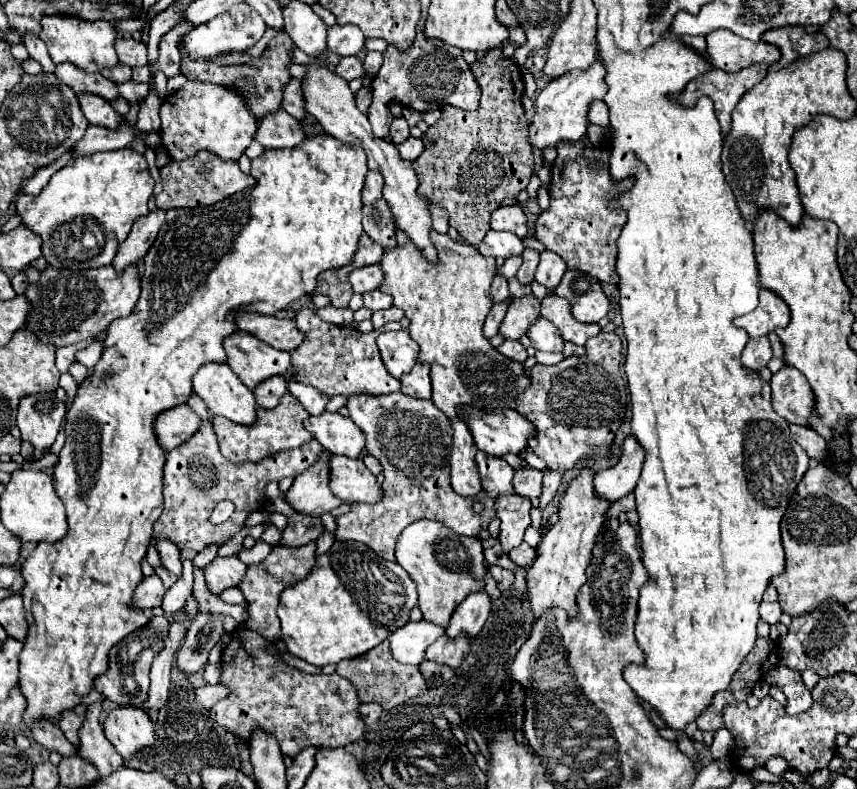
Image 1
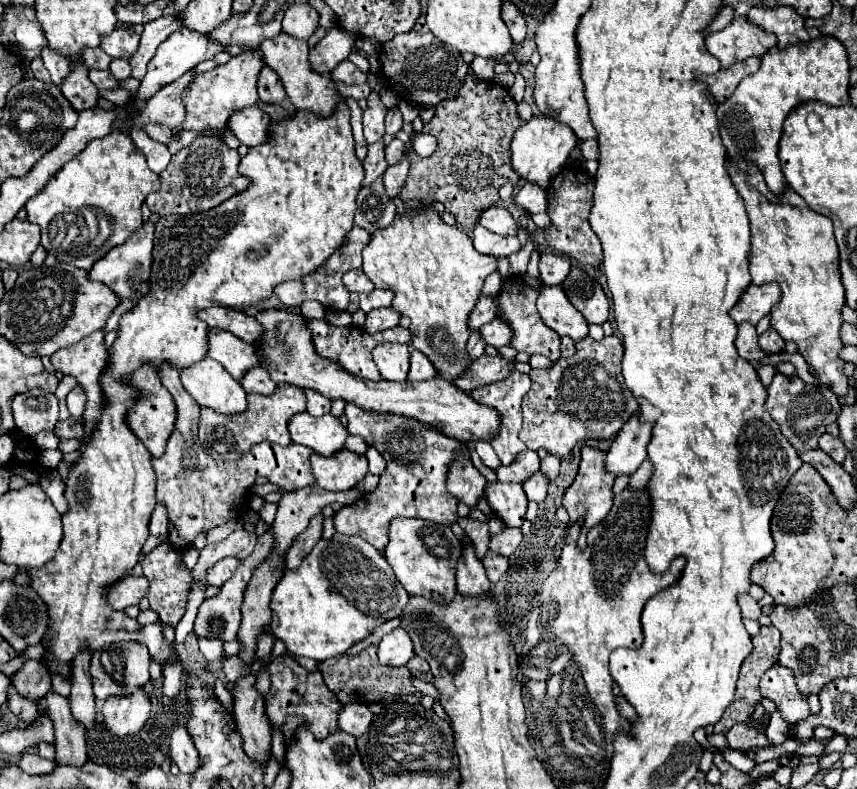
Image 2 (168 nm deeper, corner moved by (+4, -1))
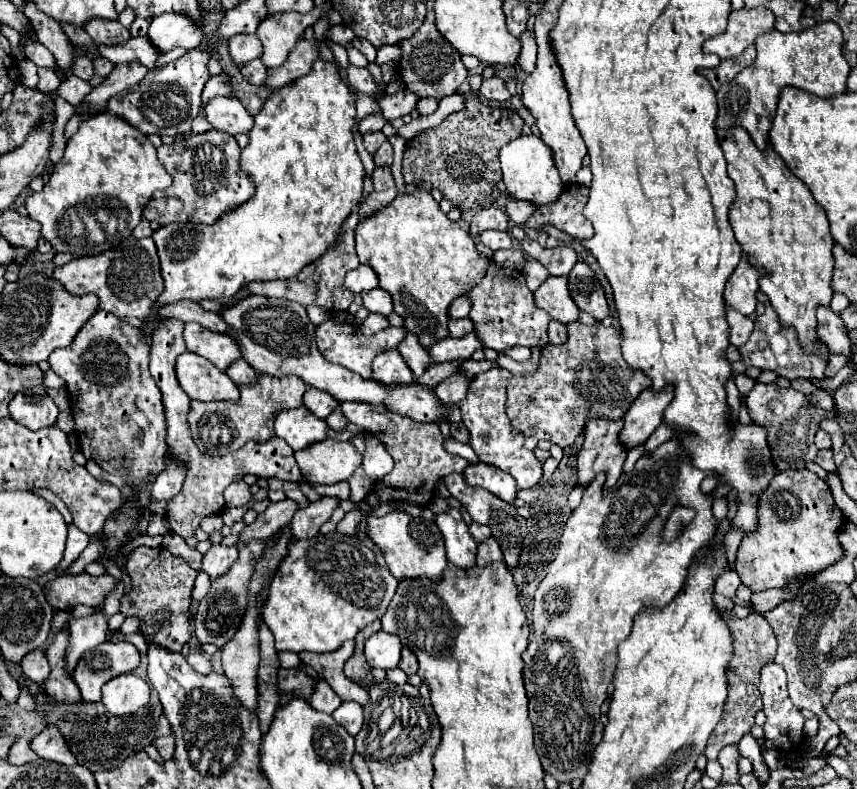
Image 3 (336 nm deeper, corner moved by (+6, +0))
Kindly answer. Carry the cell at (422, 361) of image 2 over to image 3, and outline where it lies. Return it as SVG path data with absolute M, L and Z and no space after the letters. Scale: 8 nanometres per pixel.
M408 333L406 339L398 345L398 351L402 353L404 361L408 363L408 367L412 369L412 373L416 377L424 375L424 371L430 365L430 353L426 353L426 349L422 345L418 345L418 339L412 333Z

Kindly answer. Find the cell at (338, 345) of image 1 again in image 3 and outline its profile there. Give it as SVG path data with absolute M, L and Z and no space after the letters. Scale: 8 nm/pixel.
M328 319L316 327L316 343L326 361L338 363L338 365L362 375L364 379L370 379L372 377L372 359L382 351L398 347L400 341L404 341L406 333L408 333L406 327L388 327L388 329L380 331L378 335L366 337L360 333L358 325L354 325L354 323L336 323L336 321Z

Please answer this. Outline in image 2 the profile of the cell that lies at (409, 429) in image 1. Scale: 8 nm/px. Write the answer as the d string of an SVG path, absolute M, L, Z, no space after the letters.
M346 404L346 418L348 432L364 438L368 446L376 446L376 450L386 460L386 470L380 476L376 490L372 490L350 506L342 506L342 510L336 512L336 532L346 536L360 536L370 542L376 550L382 550L388 542L388 522L392 518L406 516L440 524L450 524L458 520L458 500L448 494L446 478L452 460L458 454L468 456L468 448L460 440L444 436L440 430L424 426L424 422L416 422L414 418L400 418L396 414L376 414L352 404Z

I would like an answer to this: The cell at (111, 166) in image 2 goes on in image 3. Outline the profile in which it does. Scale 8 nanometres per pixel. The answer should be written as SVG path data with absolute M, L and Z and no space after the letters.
M98 113L80 125L78 133L68 141L64 157L54 163L44 189L32 193L24 205L28 209L28 217L42 225L42 237L50 241L58 253L84 257L104 253L122 239L128 239L132 229L140 223L142 209L150 201L152 193L170 185L172 177L160 165L156 149L148 137L112 113Z

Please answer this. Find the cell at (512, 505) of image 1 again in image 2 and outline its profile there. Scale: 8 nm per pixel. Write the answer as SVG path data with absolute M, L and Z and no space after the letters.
M486 482L486 500L504 526L522 526L528 500L520 482Z

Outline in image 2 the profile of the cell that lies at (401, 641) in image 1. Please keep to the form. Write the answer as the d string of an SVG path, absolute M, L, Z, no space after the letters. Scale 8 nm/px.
M396 628L390 634L386 634L378 644L378 660L382 666L402 668L412 656L414 656L412 640L408 632L404 632L402 628Z

